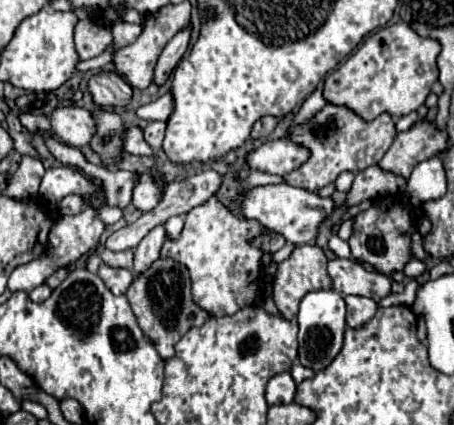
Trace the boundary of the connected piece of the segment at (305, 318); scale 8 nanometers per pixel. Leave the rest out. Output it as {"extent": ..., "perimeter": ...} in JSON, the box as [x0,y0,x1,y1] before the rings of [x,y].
{"extent":[298,290,346,372],"perimeter":[[[316,290],[308,292],[298,310],[298,360],[302,366],[314,372],[324,370],[340,352],[344,330],[346,330],[346,304],[336,290]]]}

